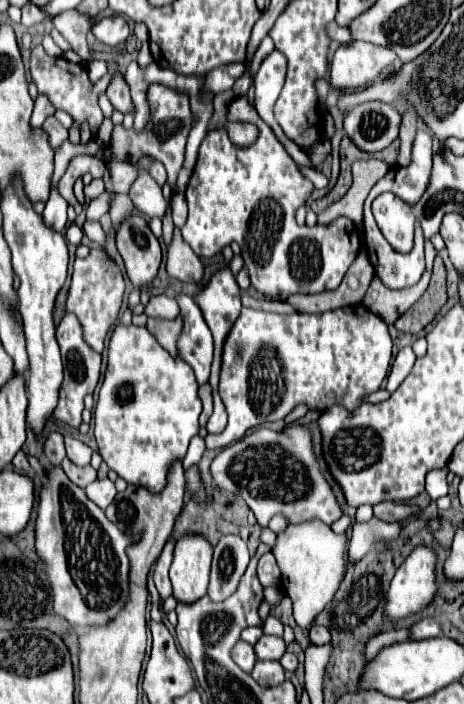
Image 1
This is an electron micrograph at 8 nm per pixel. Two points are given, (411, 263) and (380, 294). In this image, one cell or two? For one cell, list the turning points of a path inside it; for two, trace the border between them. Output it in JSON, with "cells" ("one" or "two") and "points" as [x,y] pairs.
{"cells":"two","points":[[376,274],[392,290],[400,290],[400,288],[416,285],[426,269],[424,240]]}

